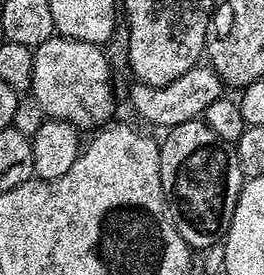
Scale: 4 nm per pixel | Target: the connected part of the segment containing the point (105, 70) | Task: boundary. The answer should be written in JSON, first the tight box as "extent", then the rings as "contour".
{"extent":[29,36,115,131],"contour":[[[53,36],[33,51],[33,83],[29,93],[41,103],[41,111],[53,121],[64,121],[80,131],[98,130],[112,120],[115,97],[111,94],[111,65],[104,50],[93,43],[81,43],[81,39]]]}

